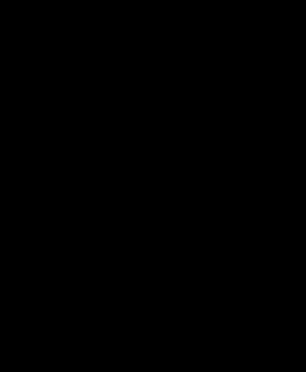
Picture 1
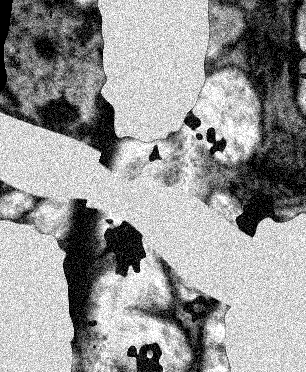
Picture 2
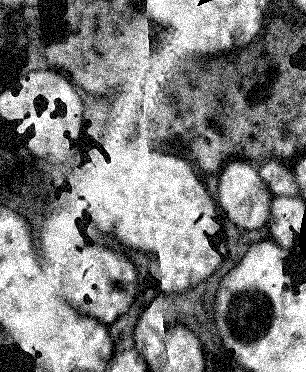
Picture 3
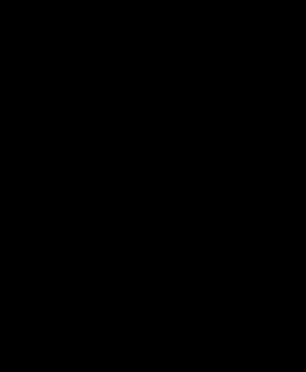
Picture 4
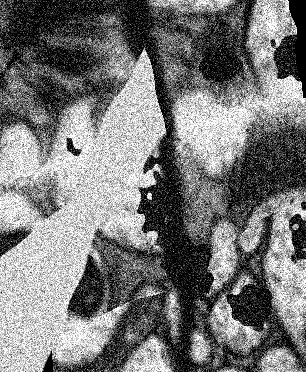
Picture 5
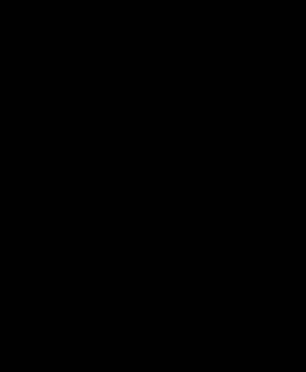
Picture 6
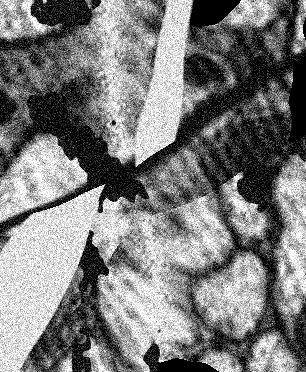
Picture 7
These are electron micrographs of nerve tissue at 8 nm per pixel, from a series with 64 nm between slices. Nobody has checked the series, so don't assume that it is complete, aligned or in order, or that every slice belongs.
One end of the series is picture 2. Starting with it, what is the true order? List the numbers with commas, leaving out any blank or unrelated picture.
2, 5, 3, 7

